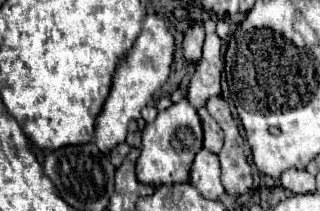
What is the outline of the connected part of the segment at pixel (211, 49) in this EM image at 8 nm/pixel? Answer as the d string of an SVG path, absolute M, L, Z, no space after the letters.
M212 19L204 21L206 41L202 51L202 61L198 61L196 71L186 85L186 89L178 89L170 95L174 103L180 99L188 99L192 107L204 107L212 97L220 95L220 75L224 71L224 61L220 55L220 39L214 33L216 23Z

